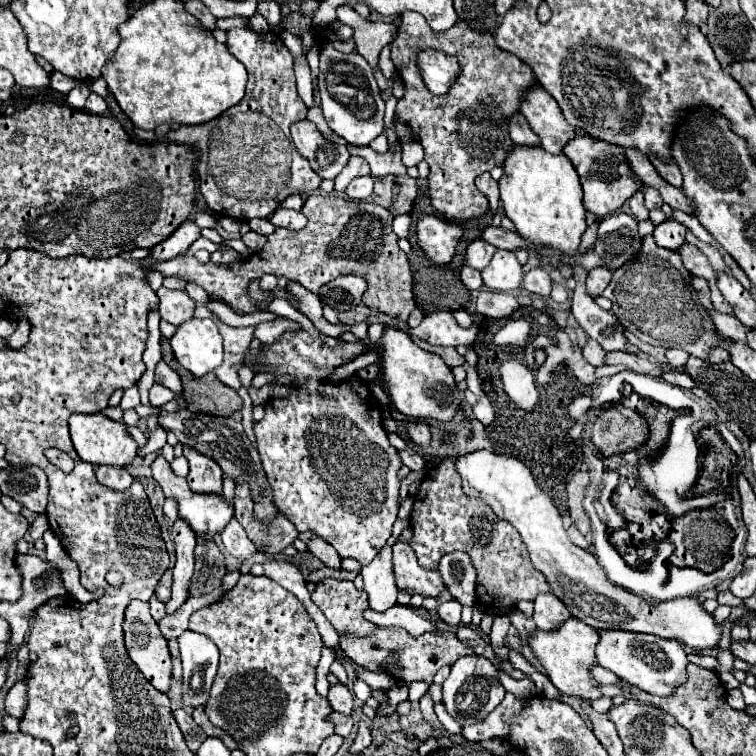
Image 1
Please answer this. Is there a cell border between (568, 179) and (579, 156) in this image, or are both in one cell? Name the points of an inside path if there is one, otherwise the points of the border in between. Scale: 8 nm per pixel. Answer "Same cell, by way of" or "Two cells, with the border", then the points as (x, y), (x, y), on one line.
Two cells, with the border (562, 153), (565, 157), (569, 158), (569, 161), (572, 162), (578, 173), (581, 189), (583, 189), (583, 205), (587, 211)

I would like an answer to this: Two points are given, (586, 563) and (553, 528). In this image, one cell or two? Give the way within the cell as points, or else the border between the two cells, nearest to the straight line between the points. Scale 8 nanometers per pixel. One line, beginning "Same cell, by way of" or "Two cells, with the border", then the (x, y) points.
Same cell, by way of (564, 552)

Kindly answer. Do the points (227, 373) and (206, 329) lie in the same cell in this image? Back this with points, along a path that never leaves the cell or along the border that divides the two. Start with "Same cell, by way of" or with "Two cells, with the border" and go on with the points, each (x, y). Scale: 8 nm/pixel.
Two cells, with the border (213, 373), (213, 371), (217, 367), (220, 367), (220, 364), (222, 364), (223, 360), (223, 338), (220, 334), (217, 325), (218, 322)

